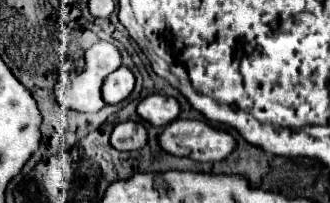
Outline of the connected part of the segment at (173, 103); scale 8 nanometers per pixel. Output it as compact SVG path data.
M151 94L143 98L137 106L137 114L141 114L143 120L151 122L153 126L167 126L171 124L181 112L181 106L175 98L163 96L163 94Z

